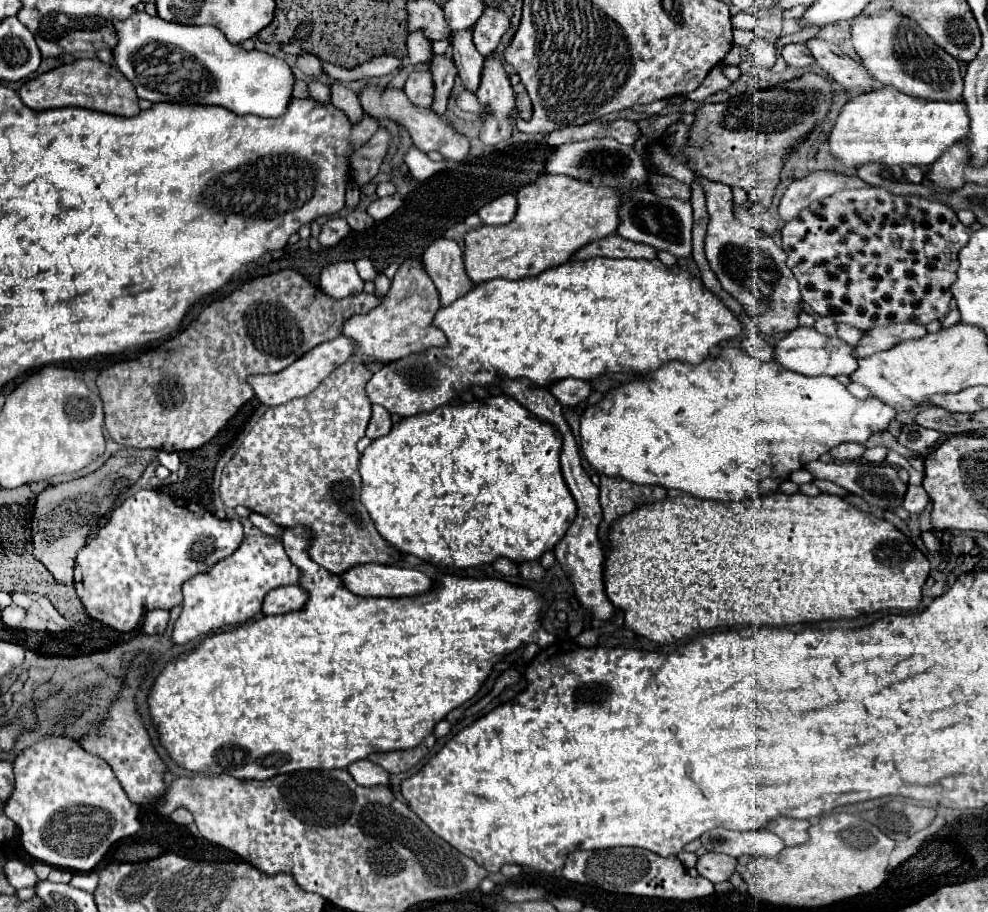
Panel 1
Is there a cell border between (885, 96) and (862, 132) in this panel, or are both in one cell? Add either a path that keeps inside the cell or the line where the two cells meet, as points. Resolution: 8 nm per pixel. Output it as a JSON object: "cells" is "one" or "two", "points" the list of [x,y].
{"cells":"one","points":[[871,116]]}

